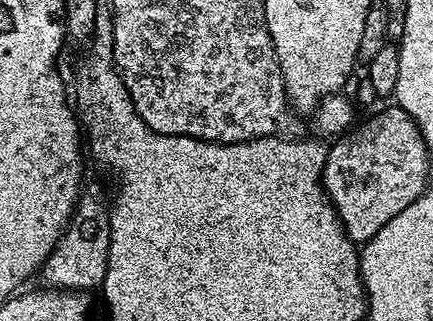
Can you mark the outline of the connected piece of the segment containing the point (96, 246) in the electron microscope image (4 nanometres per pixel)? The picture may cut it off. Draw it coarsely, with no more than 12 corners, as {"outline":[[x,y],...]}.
{"outline":[[82,194],[47,257],[50,288],[92,292],[107,273],[110,208]]}

